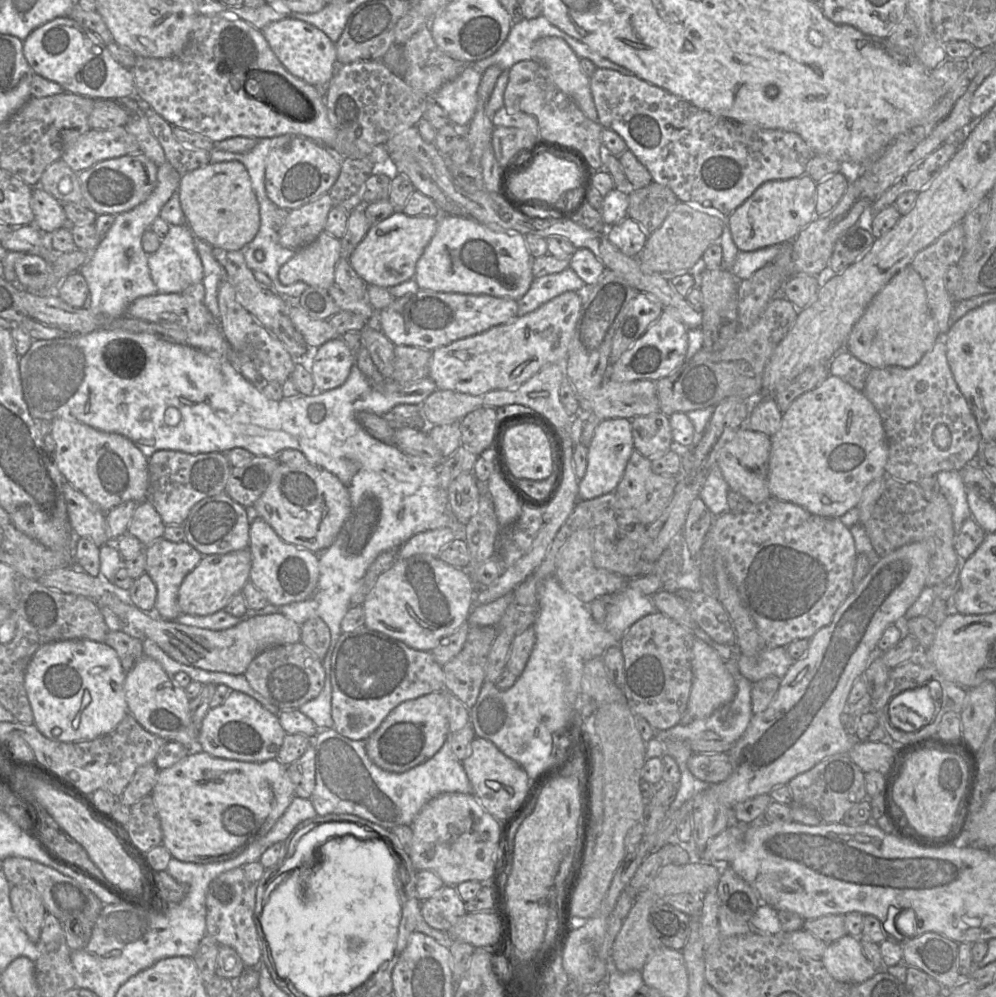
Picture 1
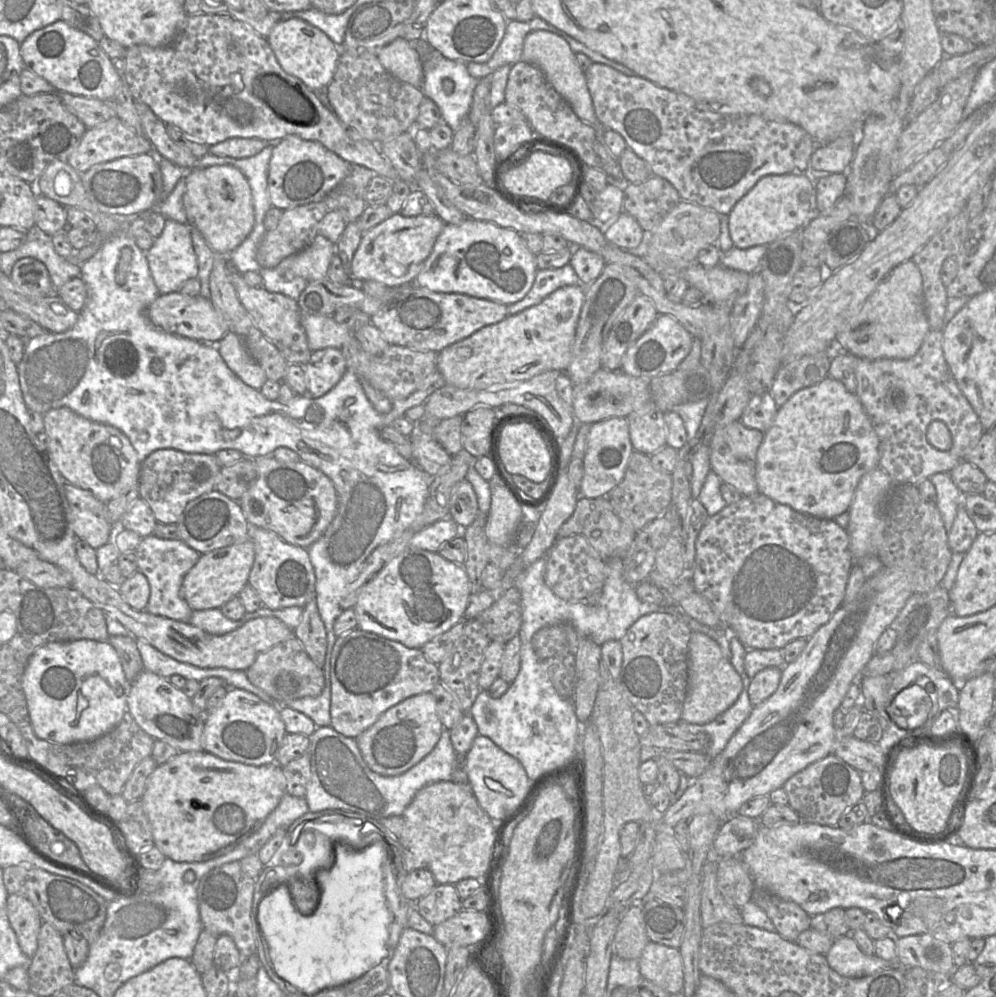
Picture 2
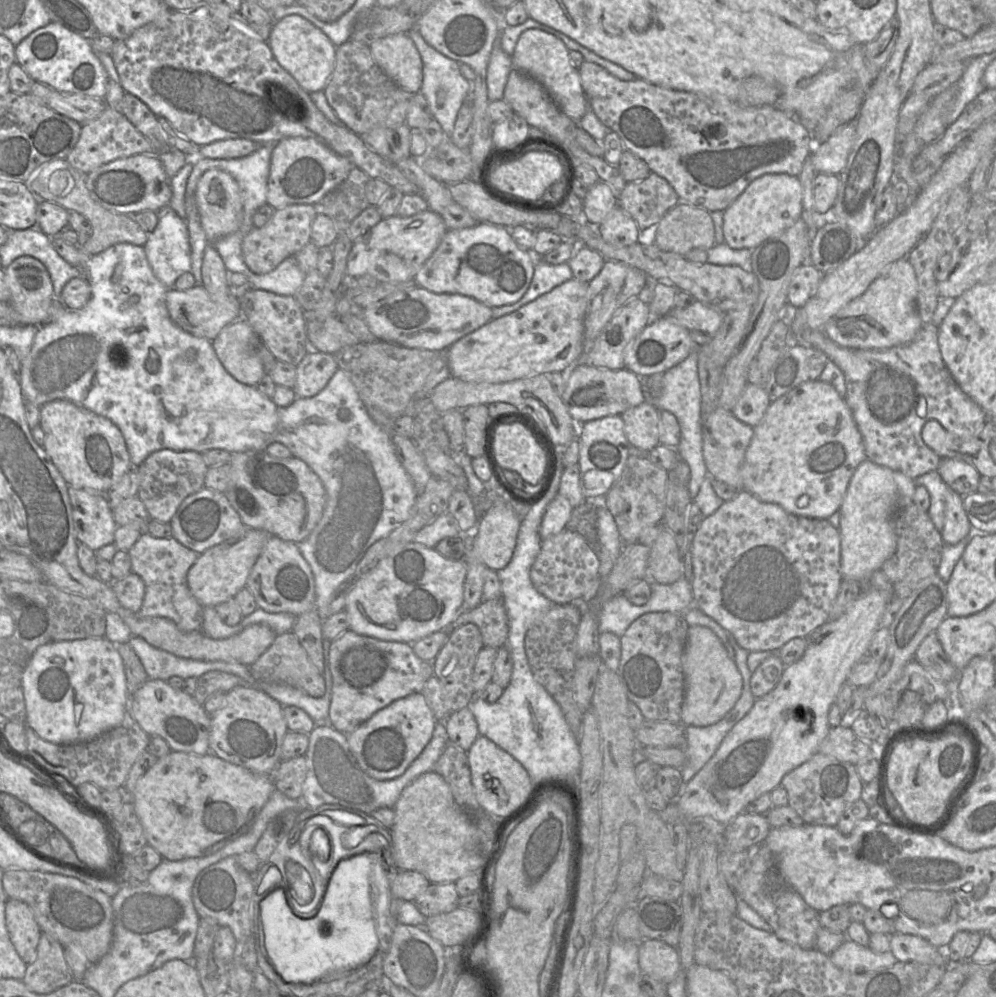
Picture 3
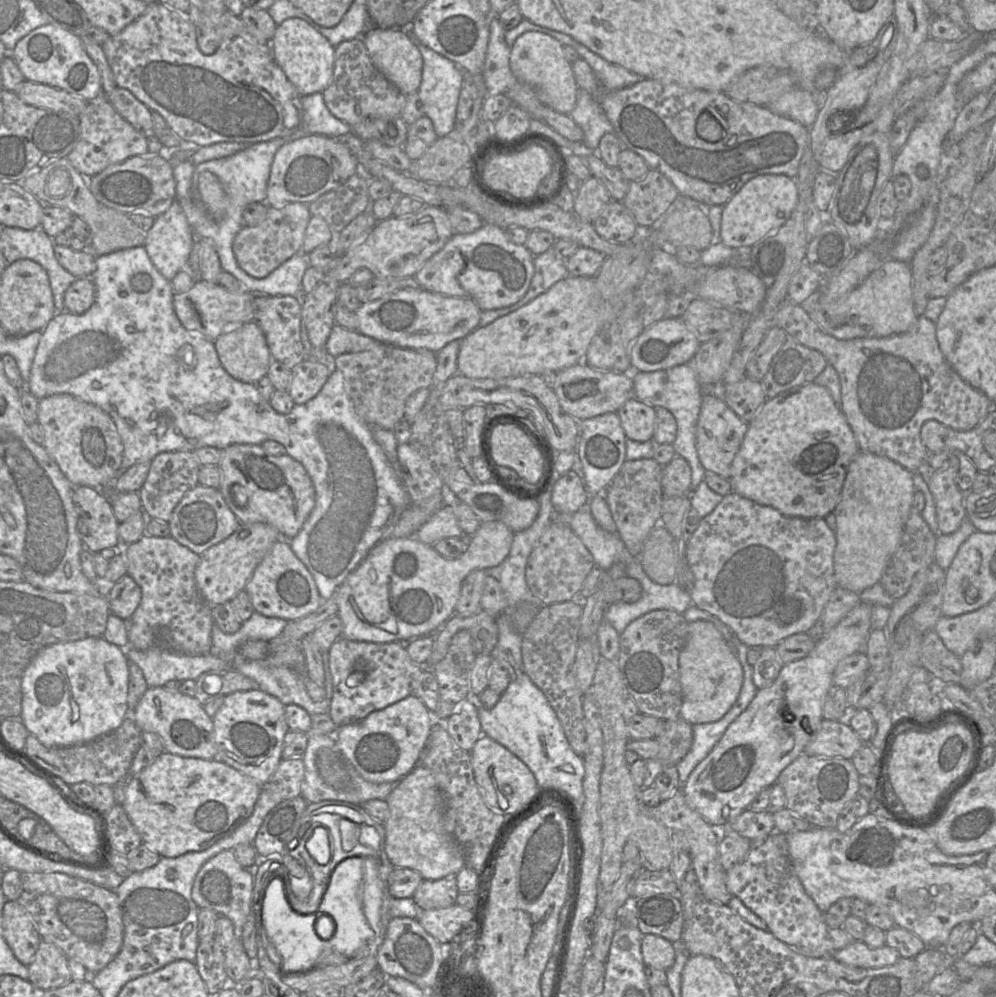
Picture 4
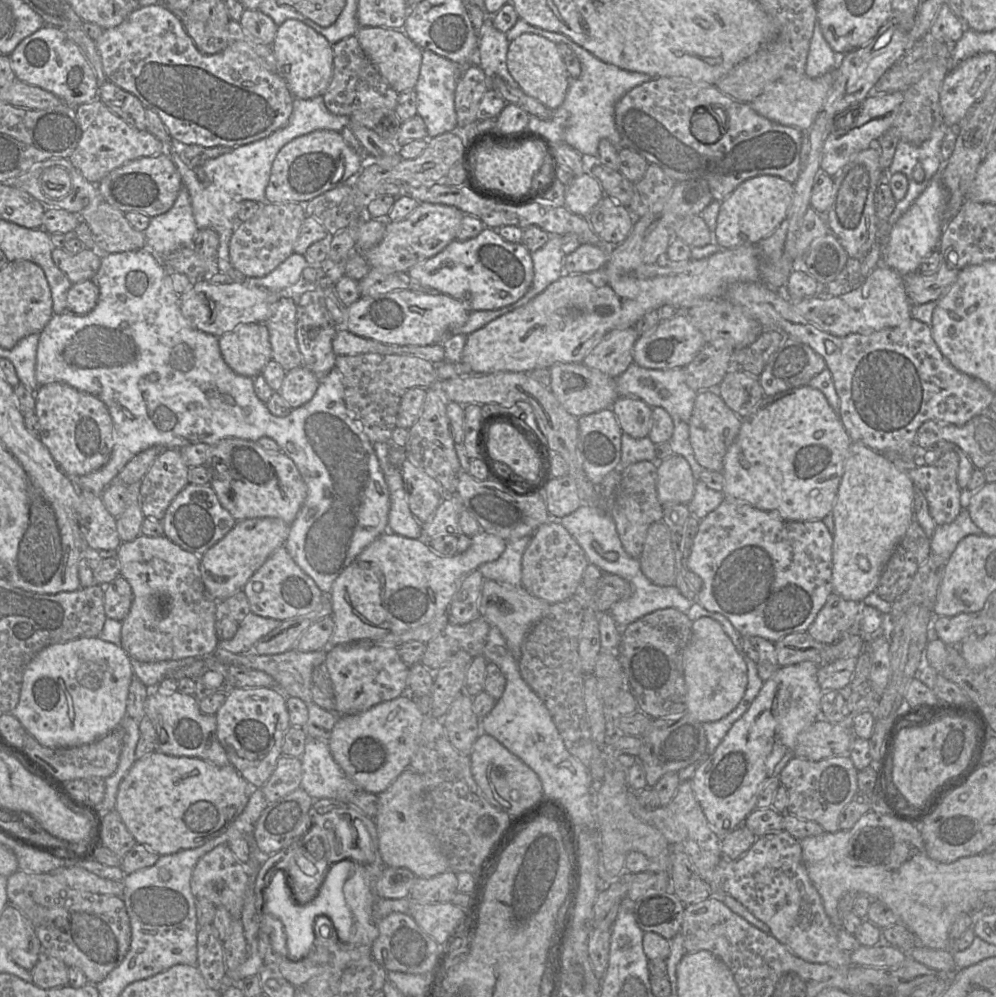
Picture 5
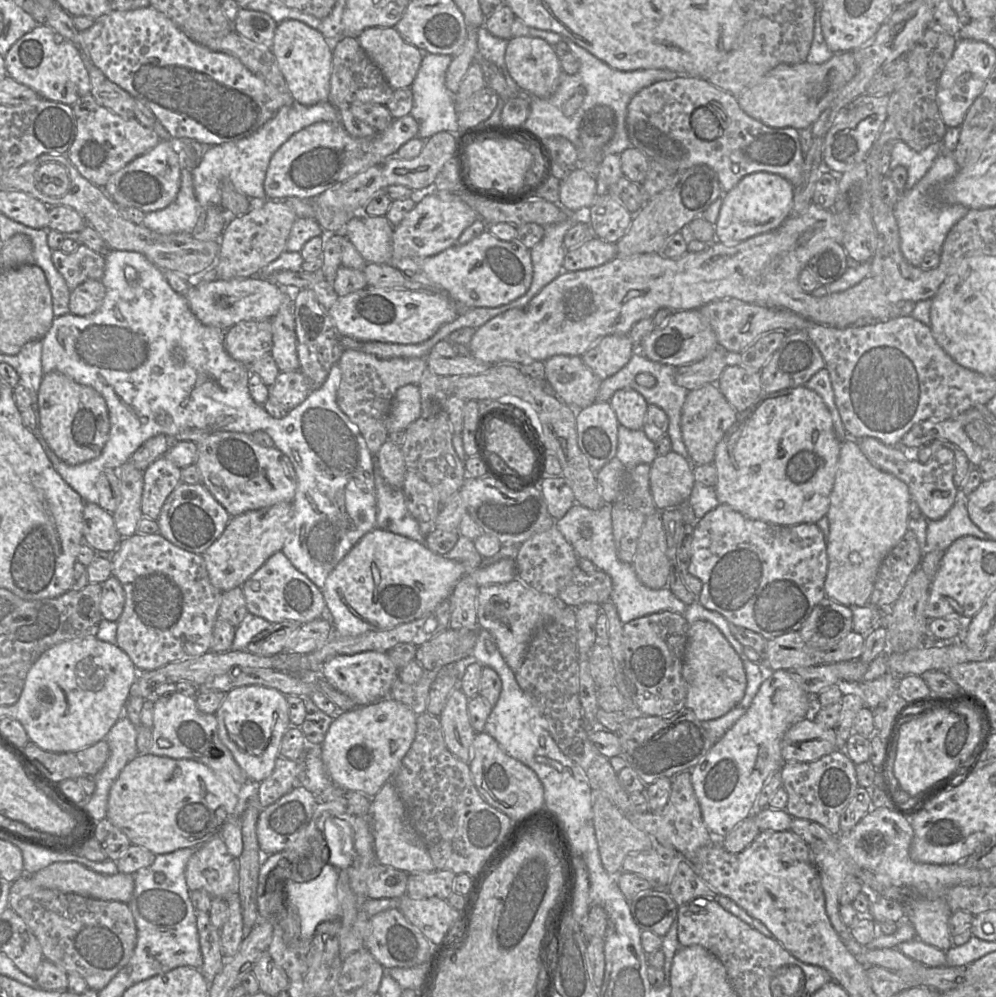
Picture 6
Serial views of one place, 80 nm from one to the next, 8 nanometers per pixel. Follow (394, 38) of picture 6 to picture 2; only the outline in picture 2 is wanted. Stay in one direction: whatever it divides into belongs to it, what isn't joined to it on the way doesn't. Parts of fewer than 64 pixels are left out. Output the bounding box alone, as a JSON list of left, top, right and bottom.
[377,37,423,87]

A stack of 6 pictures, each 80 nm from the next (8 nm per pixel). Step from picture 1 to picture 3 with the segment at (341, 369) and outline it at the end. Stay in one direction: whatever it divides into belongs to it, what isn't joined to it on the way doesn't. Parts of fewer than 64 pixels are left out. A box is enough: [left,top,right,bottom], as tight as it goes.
[293,350,339,398]

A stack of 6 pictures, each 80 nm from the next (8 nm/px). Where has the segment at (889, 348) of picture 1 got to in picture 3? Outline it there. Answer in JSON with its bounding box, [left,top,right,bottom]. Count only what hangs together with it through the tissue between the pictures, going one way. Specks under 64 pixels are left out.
[823,258,922,350]

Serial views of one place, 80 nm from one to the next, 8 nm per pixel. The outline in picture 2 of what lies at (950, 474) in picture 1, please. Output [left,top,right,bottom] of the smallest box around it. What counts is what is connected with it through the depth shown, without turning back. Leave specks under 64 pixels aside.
[929,472,964,533]

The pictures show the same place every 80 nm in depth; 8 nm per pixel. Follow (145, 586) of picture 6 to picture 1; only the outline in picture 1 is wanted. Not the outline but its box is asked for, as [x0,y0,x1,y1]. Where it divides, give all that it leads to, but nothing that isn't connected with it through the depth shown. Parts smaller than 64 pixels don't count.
[144,537,203,620]

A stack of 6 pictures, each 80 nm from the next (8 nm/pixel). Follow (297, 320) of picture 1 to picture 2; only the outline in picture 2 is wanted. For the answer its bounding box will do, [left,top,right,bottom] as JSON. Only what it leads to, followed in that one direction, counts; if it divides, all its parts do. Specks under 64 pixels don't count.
[301,315,353,351]

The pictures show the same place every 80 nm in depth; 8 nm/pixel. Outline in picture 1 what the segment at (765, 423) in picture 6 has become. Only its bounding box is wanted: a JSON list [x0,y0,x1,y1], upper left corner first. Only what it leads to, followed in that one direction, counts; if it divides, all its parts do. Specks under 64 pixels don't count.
[768,374,888,518]

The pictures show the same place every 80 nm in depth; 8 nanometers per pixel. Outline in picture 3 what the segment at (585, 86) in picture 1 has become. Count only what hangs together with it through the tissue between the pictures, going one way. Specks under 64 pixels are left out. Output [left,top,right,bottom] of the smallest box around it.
[511,29,590,122]

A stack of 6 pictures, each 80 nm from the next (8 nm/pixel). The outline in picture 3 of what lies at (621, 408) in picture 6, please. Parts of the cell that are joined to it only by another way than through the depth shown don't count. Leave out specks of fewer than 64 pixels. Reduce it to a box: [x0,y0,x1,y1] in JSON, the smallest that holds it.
[622,401,660,452]

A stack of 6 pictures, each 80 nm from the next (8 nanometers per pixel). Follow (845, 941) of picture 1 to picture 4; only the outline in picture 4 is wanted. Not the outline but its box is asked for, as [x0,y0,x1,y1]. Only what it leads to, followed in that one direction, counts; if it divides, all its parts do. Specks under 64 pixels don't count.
[833,941,901,969]

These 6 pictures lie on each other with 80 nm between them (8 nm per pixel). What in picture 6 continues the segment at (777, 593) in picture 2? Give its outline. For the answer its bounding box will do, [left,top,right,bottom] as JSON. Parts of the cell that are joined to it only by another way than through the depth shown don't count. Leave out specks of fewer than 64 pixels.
[688,503,826,640]

